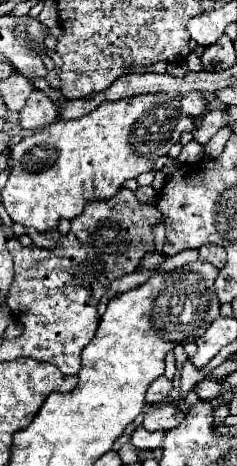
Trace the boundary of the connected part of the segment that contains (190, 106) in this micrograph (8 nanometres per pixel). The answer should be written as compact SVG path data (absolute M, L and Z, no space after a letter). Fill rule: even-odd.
M190 92L190 94L186 94L186 96L182 98L182 108L184 108L188 114L196 116L196 118L206 112L206 106L208 106L208 102L206 102L206 96L204 96L202 92Z

